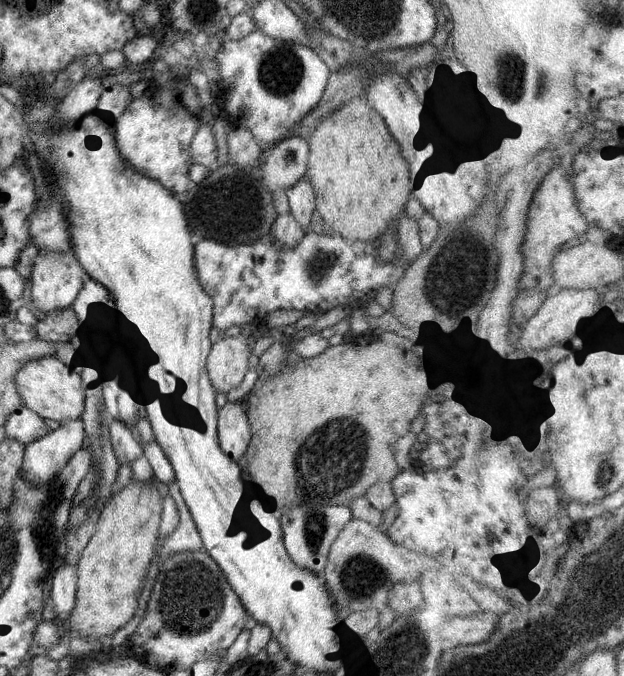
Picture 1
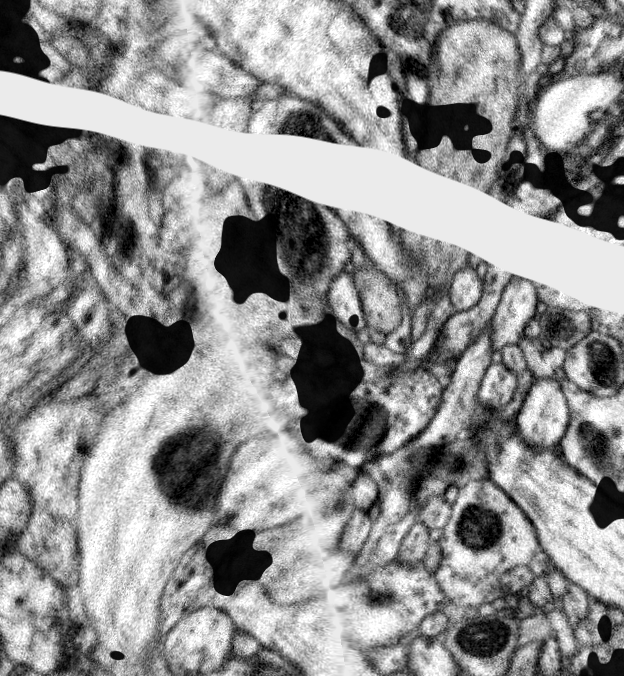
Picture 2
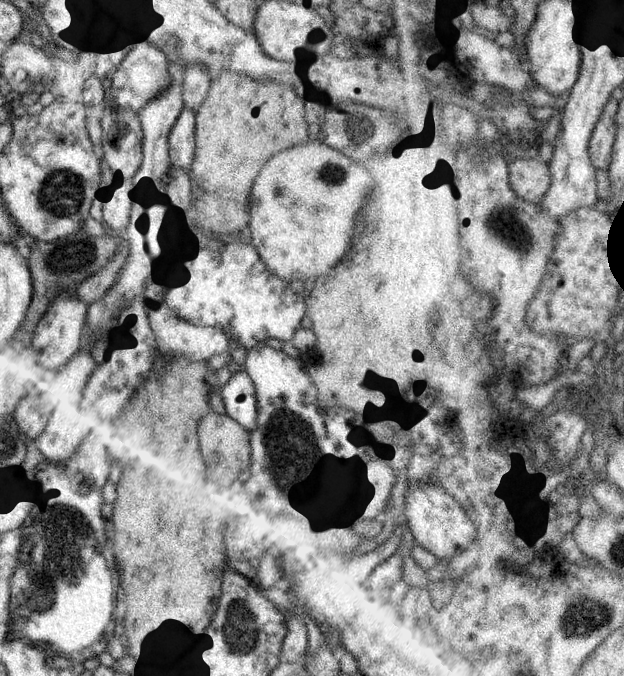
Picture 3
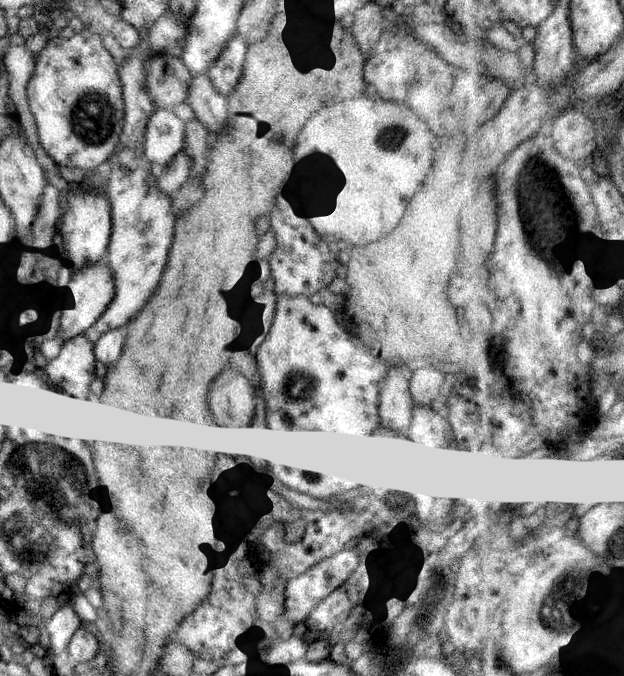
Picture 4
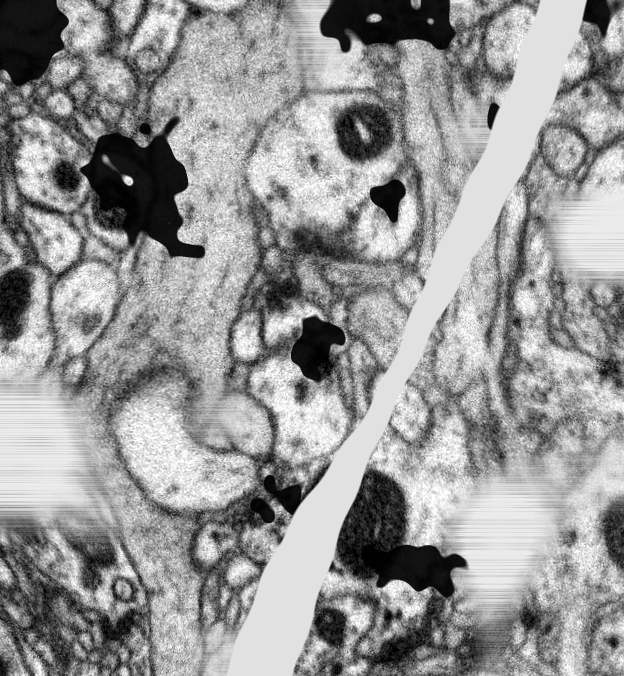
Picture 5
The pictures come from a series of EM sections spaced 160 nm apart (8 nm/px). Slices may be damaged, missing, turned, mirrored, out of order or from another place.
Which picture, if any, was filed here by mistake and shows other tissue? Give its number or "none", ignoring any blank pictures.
none

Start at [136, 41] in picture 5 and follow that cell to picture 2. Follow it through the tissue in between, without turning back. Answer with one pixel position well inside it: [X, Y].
[359, 529]

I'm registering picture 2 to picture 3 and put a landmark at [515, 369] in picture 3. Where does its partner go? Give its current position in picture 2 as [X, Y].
[95, 309]

